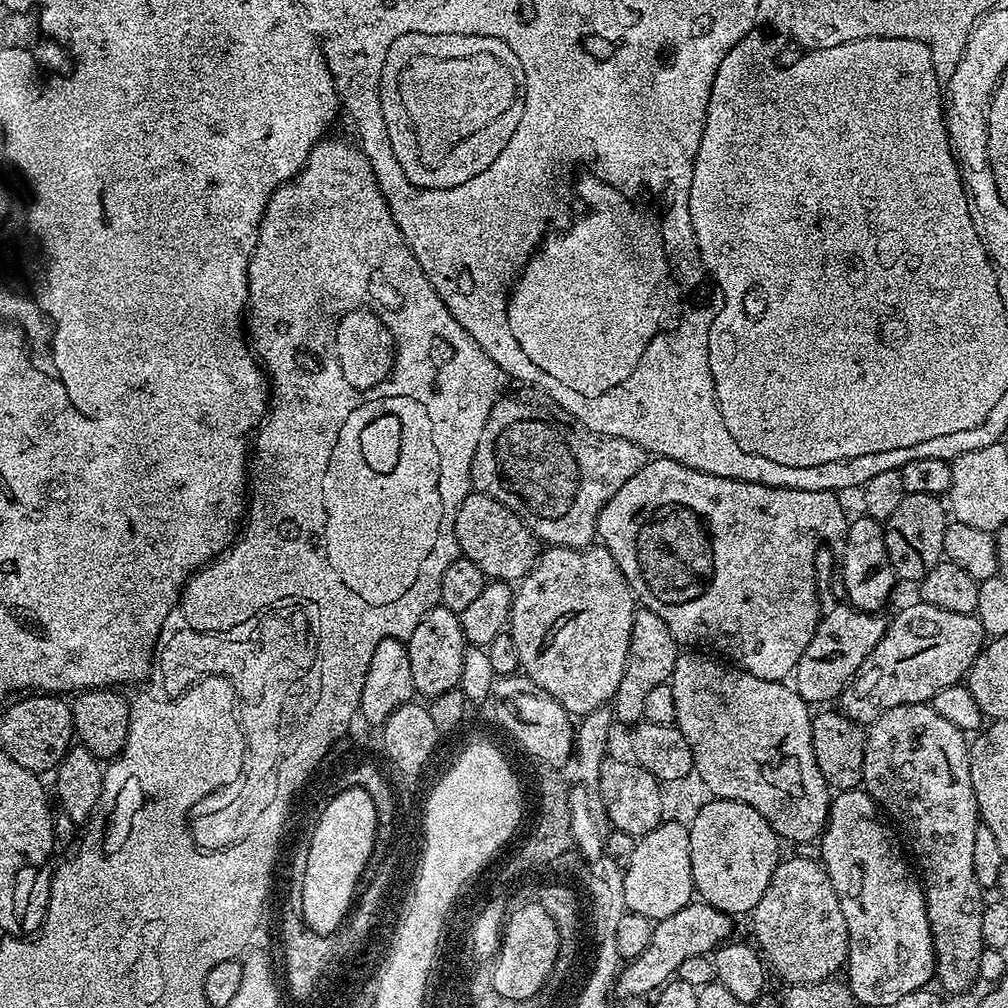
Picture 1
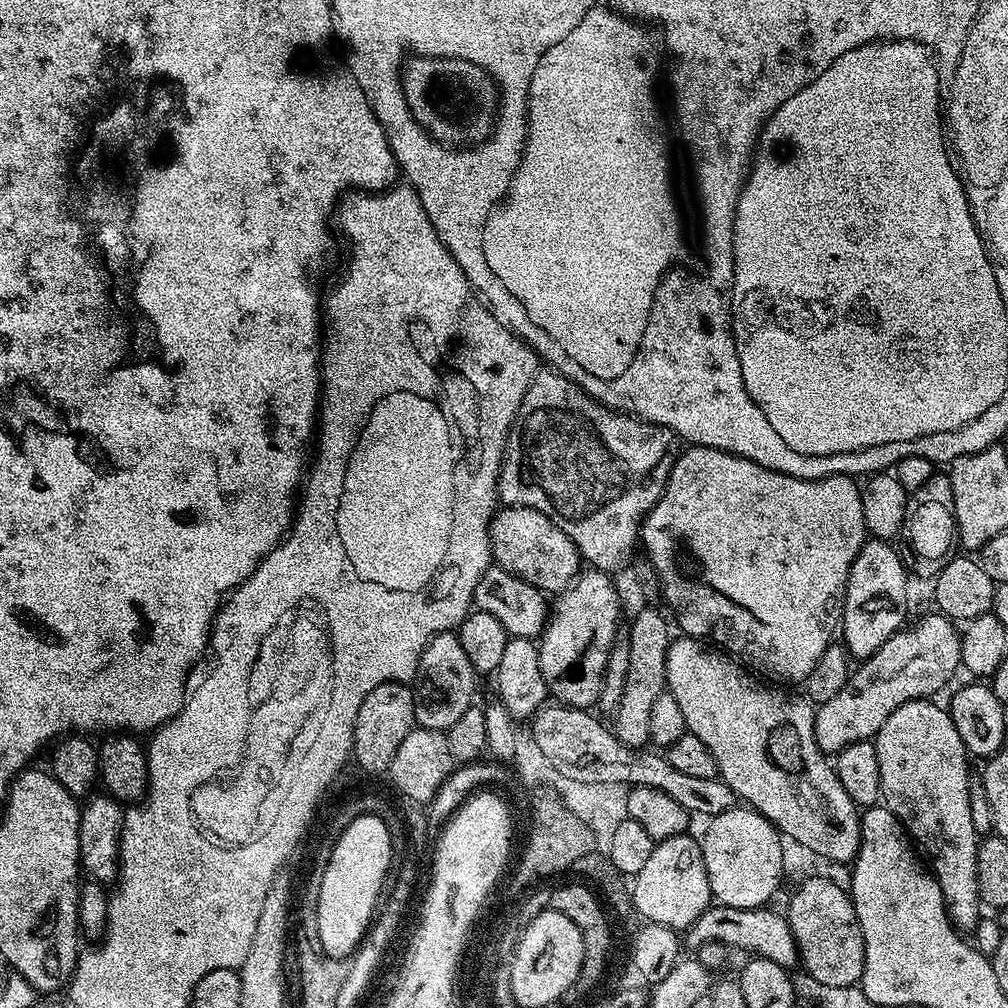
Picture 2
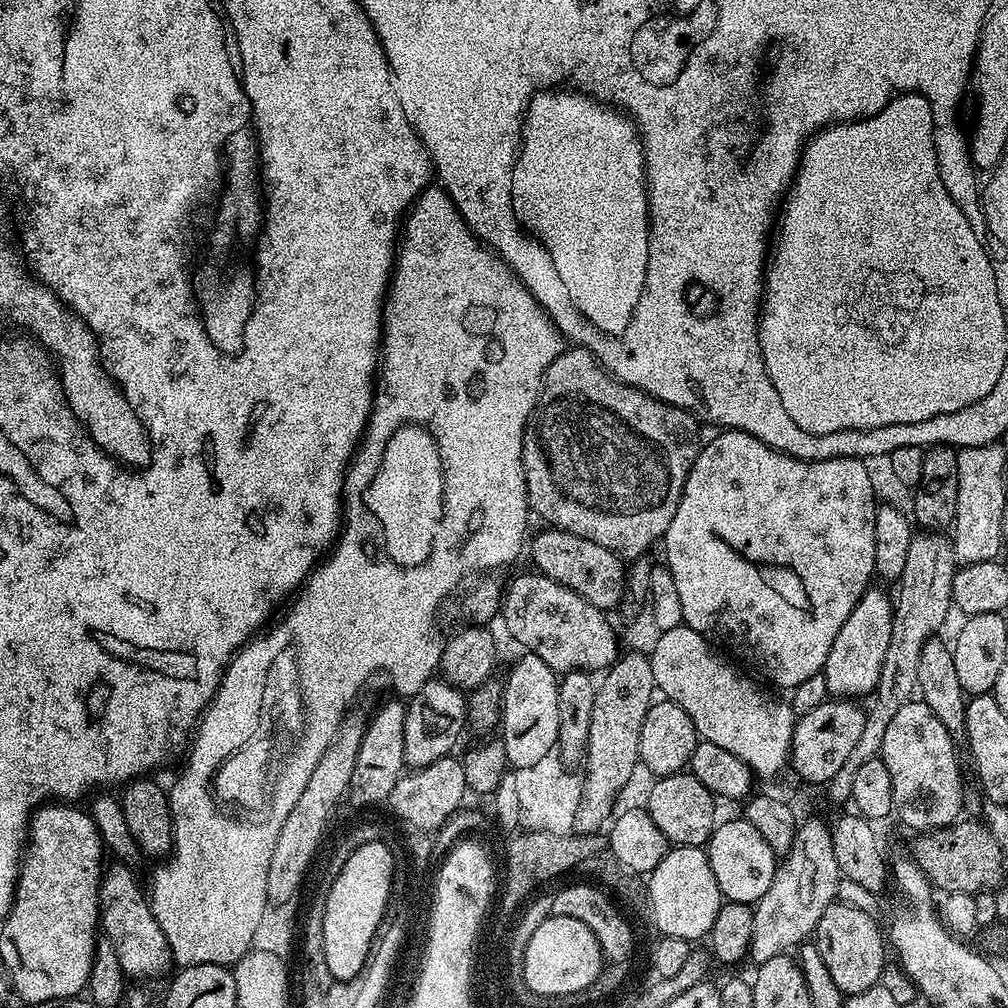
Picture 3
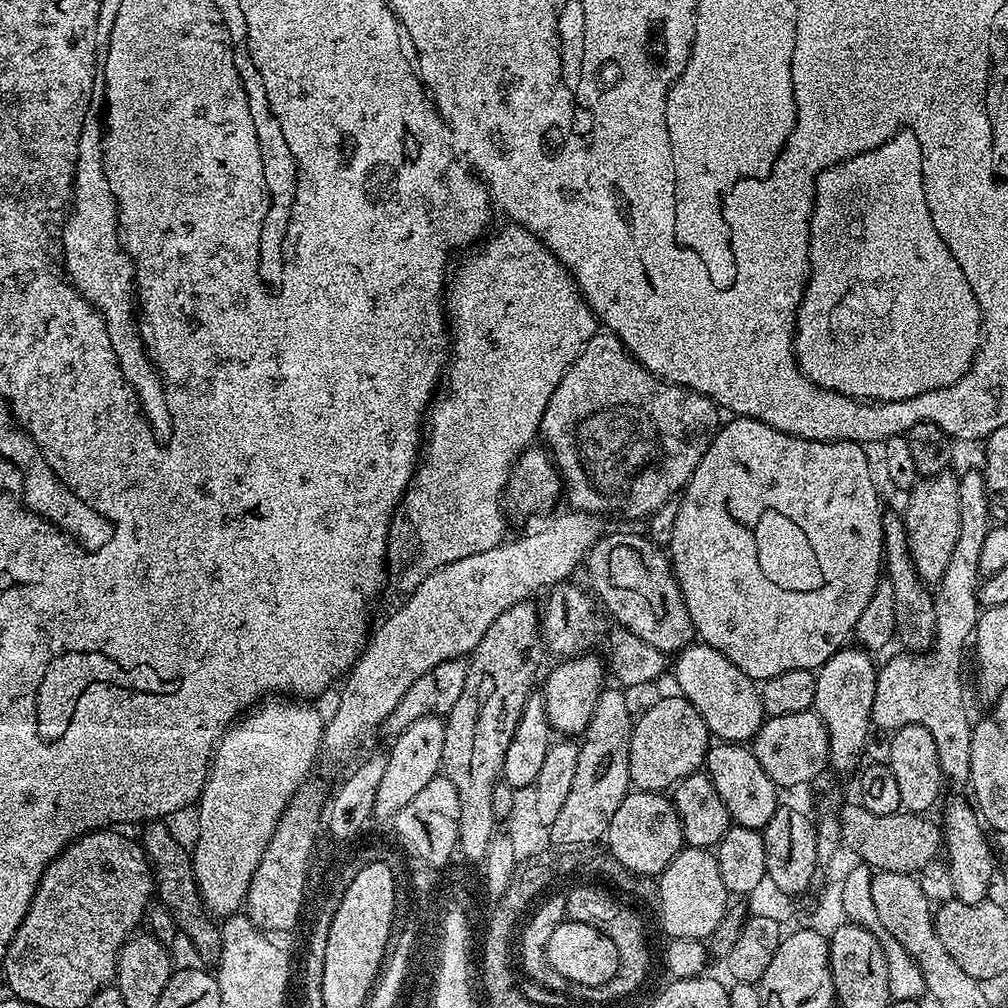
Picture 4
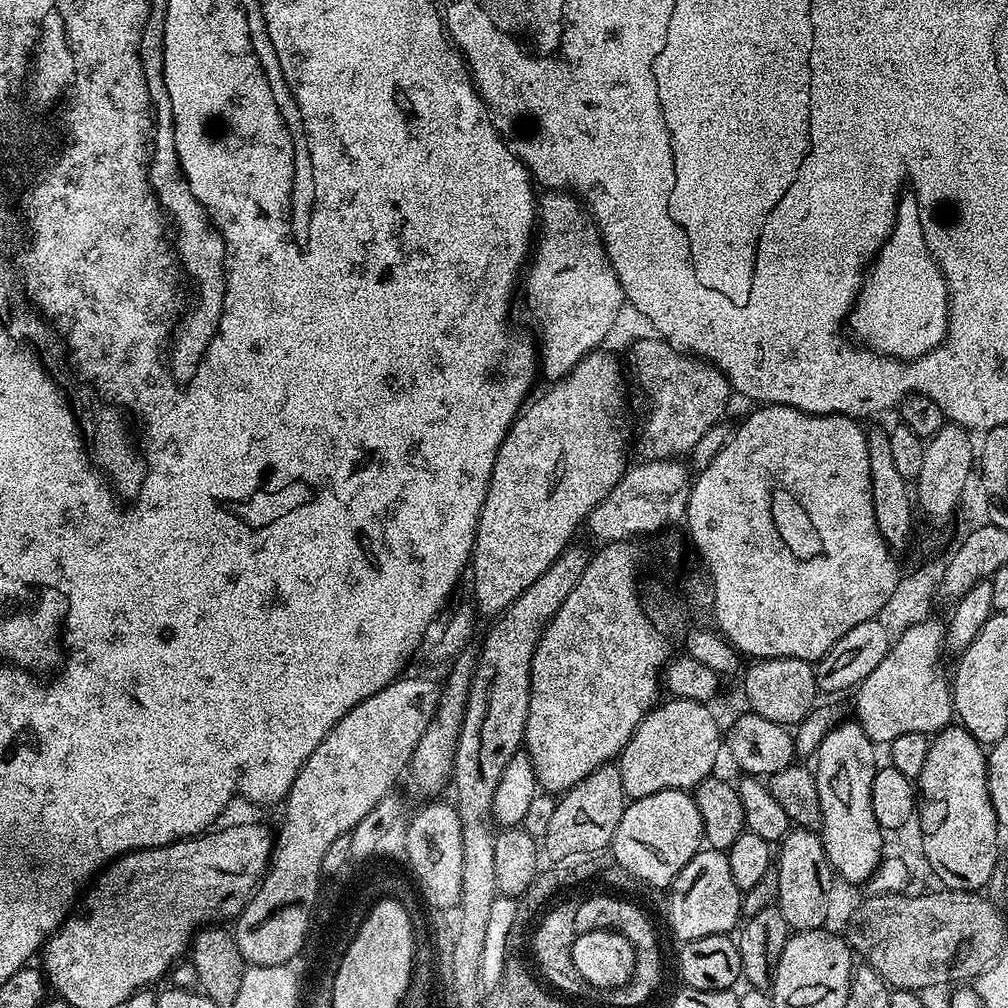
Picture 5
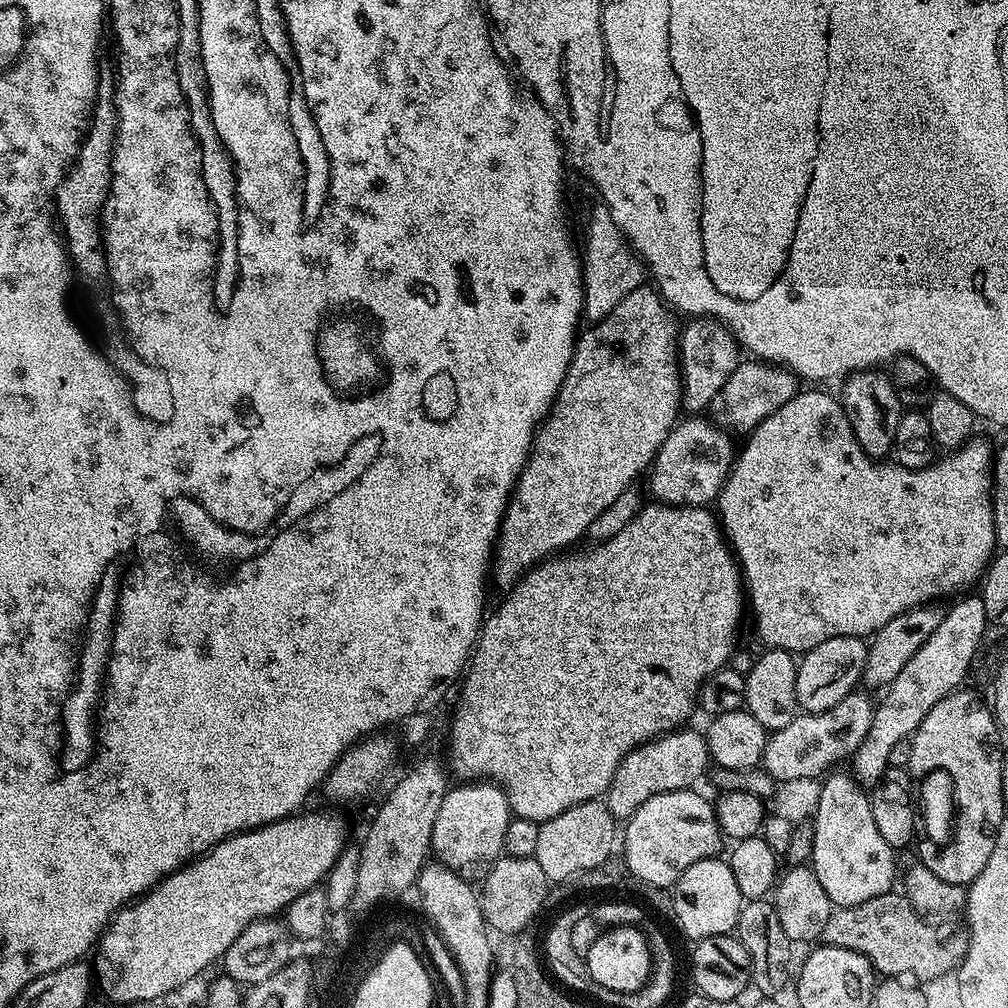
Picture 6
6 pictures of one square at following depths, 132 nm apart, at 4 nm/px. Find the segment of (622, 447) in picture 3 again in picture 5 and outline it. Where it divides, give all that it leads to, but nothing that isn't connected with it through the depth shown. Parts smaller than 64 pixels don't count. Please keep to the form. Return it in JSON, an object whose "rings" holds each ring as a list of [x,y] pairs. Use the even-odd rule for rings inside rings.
{"rings":[[[647,334],[632,344],[628,352],[630,376],[636,379],[638,387],[644,391],[648,399],[648,413],[644,416],[644,425],[640,428],[640,452],[644,460],[675,460],[684,458],[704,440],[704,435],[719,422],[728,408],[728,399],[734,396],[732,385],[729,384],[722,370],[710,360],[702,360],[686,352],[679,352],[674,346],[660,339],[655,334]]]}

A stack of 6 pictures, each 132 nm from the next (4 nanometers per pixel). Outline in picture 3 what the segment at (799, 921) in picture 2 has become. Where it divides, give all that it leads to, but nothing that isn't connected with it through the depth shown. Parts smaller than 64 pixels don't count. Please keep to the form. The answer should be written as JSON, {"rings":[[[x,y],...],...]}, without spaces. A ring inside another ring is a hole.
{"rings":[[[834,902],[822,914],[814,933],[814,943],[822,954],[822,962],[826,962],[826,970],[830,970],[830,978],[834,978],[834,986],[849,997],[870,990],[881,983],[881,976],[886,967],[886,936],[877,917],[854,906]]]}

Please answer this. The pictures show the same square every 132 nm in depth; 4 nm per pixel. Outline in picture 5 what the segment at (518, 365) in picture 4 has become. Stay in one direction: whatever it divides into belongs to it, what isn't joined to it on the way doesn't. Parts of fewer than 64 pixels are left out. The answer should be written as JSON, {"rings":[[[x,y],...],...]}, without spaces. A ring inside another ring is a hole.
{"rings":[[[548,190],[543,195],[538,200],[538,239],[522,280],[522,296],[524,292],[533,318],[540,323],[538,364],[542,376],[548,382],[555,382],[574,370],[584,356],[603,345],[600,343],[615,326],[620,307],[625,307],[626,301],[618,274],[614,274],[614,266],[604,249],[604,237],[600,235],[589,209],[582,206],[581,201],[568,190]]]}

